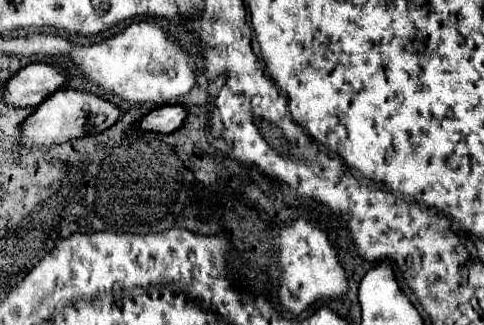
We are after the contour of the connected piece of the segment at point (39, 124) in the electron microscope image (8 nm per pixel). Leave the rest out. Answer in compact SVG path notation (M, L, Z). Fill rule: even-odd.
M71 89L55 91L43 103L39 103L35 107L35 111L23 121L19 143L27 145L27 147L53 147L59 143L75 141L85 135L101 133L107 127L111 127L119 117L121 117L119 107L115 107L113 103L109 103L93 93L71 91Z

